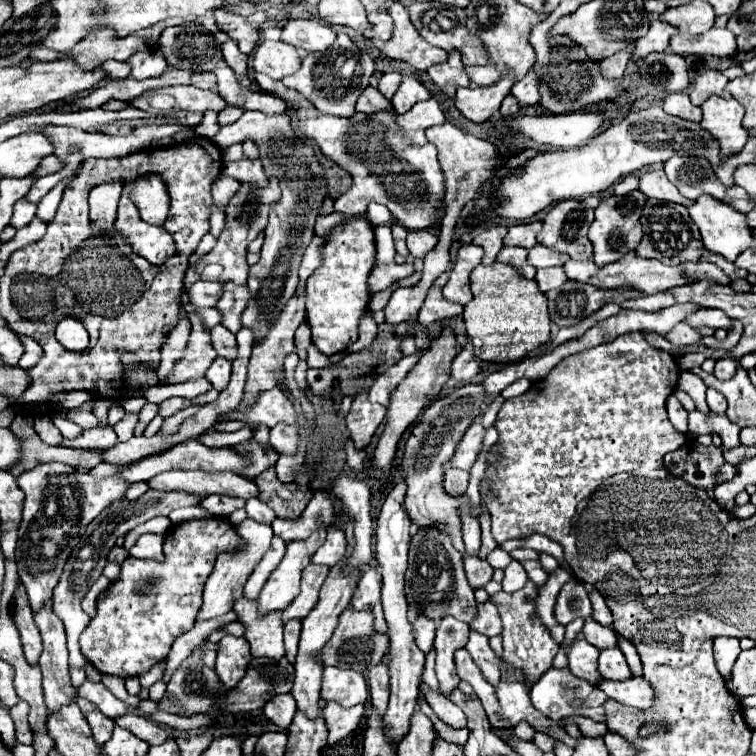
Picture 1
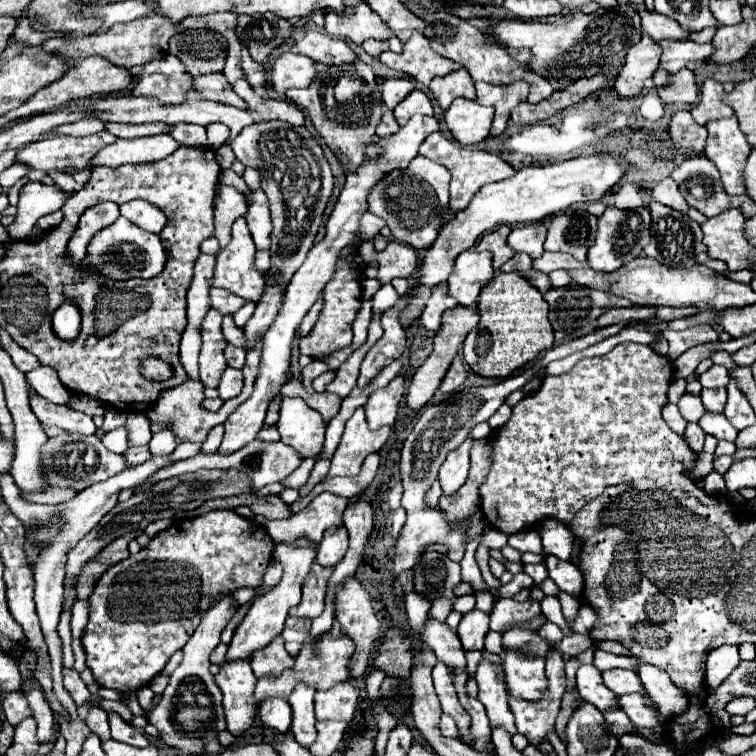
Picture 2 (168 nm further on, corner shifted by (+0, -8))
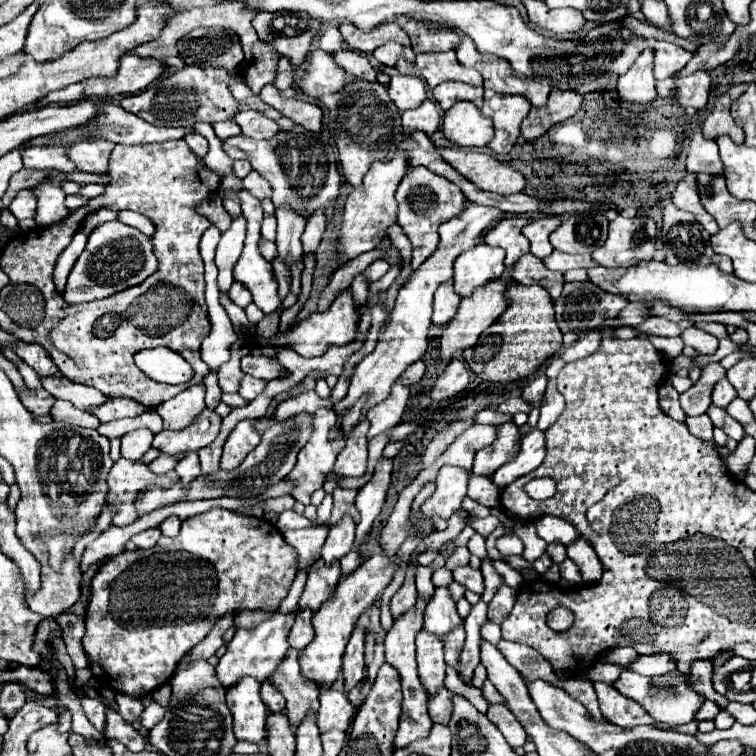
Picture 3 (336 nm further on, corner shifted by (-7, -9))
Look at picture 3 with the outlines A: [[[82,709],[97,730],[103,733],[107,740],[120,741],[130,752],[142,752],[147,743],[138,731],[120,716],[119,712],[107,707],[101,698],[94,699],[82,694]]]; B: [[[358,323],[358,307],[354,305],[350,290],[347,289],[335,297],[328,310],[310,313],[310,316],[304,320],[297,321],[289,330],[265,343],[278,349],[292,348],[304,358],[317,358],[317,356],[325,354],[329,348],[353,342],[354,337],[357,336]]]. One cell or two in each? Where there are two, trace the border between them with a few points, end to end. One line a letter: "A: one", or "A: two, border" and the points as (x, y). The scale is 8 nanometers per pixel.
A: two, border (107, 707), (104, 710), (103, 732)
B: one

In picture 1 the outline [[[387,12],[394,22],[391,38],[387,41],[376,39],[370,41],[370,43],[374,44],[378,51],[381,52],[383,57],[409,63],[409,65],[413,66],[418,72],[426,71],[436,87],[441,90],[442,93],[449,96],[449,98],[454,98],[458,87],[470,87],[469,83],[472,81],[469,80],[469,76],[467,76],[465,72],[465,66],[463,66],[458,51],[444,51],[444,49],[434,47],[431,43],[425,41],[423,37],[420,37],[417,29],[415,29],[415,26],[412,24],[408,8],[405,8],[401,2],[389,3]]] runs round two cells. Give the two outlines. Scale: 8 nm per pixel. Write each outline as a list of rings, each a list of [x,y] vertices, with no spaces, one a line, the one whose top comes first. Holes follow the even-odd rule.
[[[401,2],[389,3],[387,12],[394,22],[391,38],[387,41],[376,39],[370,41],[383,57],[409,63],[418,72],[447,61],[447,51],[434,47],[419,36],[410,19],[408,8],[405,8]]]
[[[454,50],[448,52],[447,61],[427,68],[426,72],[436,87],[449,98],[454,98],[458,87],[470,87],[472,82],[465,72],[460,54]]]

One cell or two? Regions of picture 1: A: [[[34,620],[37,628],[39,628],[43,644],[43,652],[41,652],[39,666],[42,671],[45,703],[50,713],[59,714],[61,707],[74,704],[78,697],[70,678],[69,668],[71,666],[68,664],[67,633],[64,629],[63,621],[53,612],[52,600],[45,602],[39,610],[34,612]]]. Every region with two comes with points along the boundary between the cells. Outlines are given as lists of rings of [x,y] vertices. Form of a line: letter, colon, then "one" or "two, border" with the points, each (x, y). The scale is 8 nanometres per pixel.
A: one

